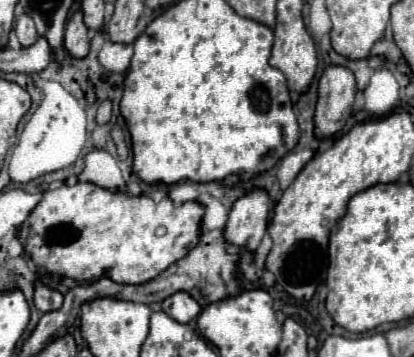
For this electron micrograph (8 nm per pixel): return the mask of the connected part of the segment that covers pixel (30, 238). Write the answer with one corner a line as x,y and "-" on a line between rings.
78,182
44,192
30,218
18,230
18,240
34,264
50,274
78,282
96,282
106,276
118,284
136,286
156,278
198,244
202,214
204,208
196,202
176,208
168,196
154,202
150,196
130,196

